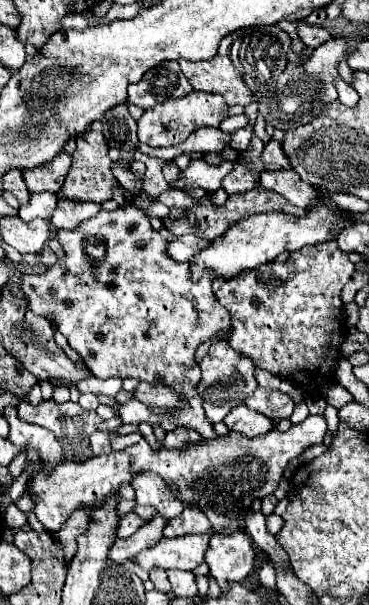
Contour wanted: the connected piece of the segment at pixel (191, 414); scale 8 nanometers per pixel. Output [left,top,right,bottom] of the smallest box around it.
[19,205,231,439]

